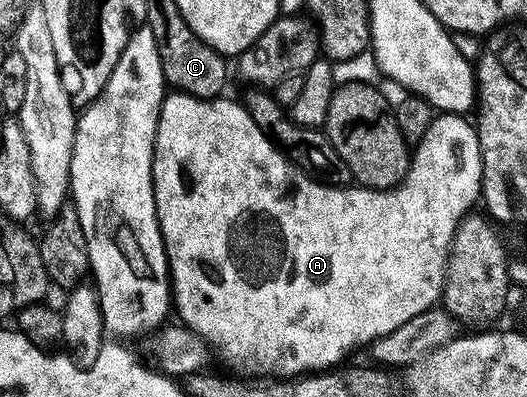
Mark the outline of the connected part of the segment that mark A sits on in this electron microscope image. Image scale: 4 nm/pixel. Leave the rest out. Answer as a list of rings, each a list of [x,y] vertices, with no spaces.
[[[171,91],[166,99],[162,102],[162,109],[158,112],[158,125],[156,126],[156,134],[154,135],[154,157],[152,158],[152,178],[154,179],[154,201],[156,202],[156,214],[158,215],[158,225],[160,226],[160,234],[162,241],[166,247],[166,257],[168,258],[168,266],[170,267],[170,290],[172,293],[172,308],[176,313],[177,319],[185,324],[187,328],[194,331],[204,341],[207,341],[209,347],[213,349],[218,356],[230,368],[235,368],[235,373],[245,374],[250,378],[297,378],[303,374],[317,374],[323,370],[329,370],[335,366],[341,365],[342,360],[357,344],[373,345],[374,341],[379,340],[382,336],[392,334],[392,330],[396,330],[400,326],[404,326],[404,322],[408,322],[413,316],[424,314],[428,309],[435,307],[439,303],[442,286],[446,283],[446,259],[450,253],[450,243],[454,241],[454,231],[458,228],[458,223],[462,221],[462,217],[471,211],[470,208],[475,203],[479,203],[482,194],[482,159],[480,158],[480,142],[478,141],[478,130],[473,123],[466,121],[467,117],[462,114],[438,114],[435,115],[431,125],[428,126],[427,133],[424,134],[422,140],[413,149],[410,158],[410,168],[403,178],[394,188],[364,188],[361,186],[335,186],[329,182],[323,182],[321,179],[315,178],[313,175],[307,174],[299,165],[288,159],[287,153],[278,147],[275,141],[267,138],[260,130],[260,126],[256,126],[256,122],[252,122],[252,118],[246,113],[245,107],[241,103],[238,104],[234,100],[226,100],[227,98],[215,98],[212,100],[201,100],[195,96],[189,96],[183,92]]]

